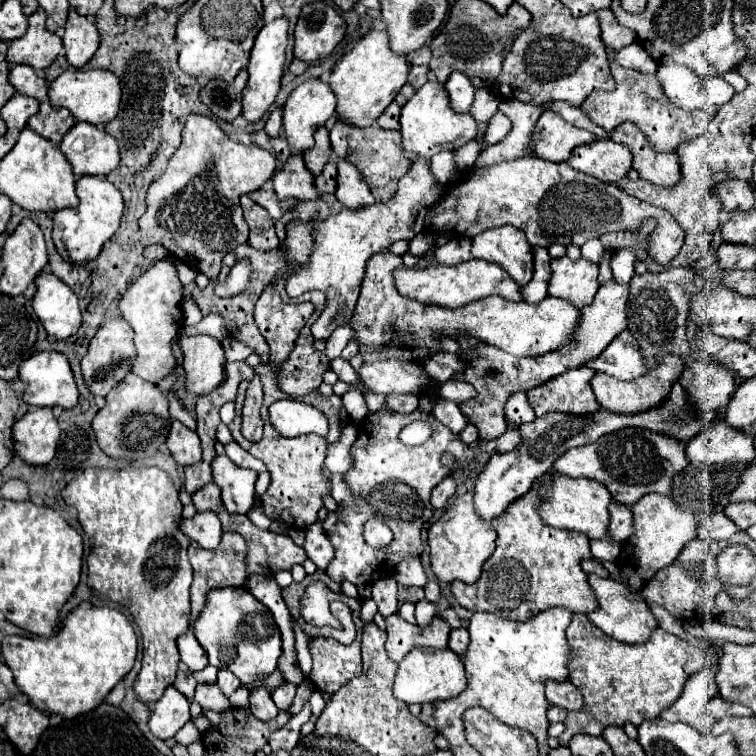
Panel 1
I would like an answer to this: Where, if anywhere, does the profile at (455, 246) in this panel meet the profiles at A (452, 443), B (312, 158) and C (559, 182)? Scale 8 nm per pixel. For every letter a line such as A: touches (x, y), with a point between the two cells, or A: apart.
A: apart
B: apart
C: touches (461, 236)

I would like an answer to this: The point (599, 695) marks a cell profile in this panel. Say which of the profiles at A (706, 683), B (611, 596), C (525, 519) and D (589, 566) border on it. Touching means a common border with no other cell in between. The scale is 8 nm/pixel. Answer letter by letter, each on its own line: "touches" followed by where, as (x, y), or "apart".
A: touches (684, 685)
B: touches (618, 639)
C: touches (580, 613)
D: apart

